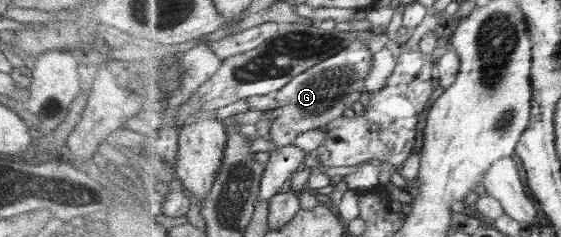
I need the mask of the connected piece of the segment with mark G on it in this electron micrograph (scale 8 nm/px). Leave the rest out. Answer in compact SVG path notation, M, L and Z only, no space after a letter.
M352 42L337 55L294 77L275 93L273 96L280 102L280 107L275 111L275 120L266 136L273 148L292 146L294 140L302 133L326 127L360 102L366 88L366 76L372 71L374 55L376 54L368 49L366 43Z

